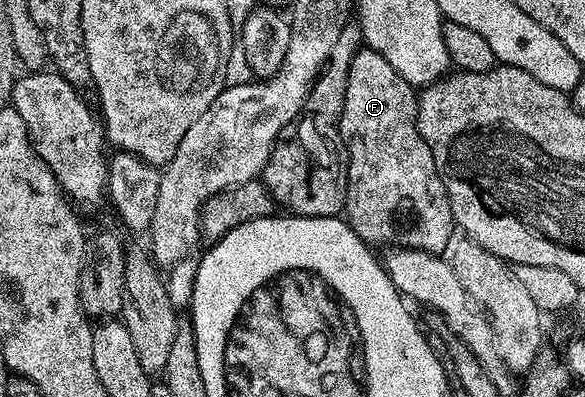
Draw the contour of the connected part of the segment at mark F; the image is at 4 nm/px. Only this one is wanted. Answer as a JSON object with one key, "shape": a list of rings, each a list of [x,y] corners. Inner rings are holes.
{"shape":[[[366,46],[355,53],[339,124],[349,155],[349,184],[343,215],[355,234],[367,244],[389,243],[385,245],[390,248],[410,247],[416,251],[441,253],[445,246],[450,246],[449,238],[455,232],[455,224],[435,157],[431,157],[431,149],[427,149],[427,141],[423,141],[417,128],[417,97],[414,87],[391,69],[387,57]]]}

